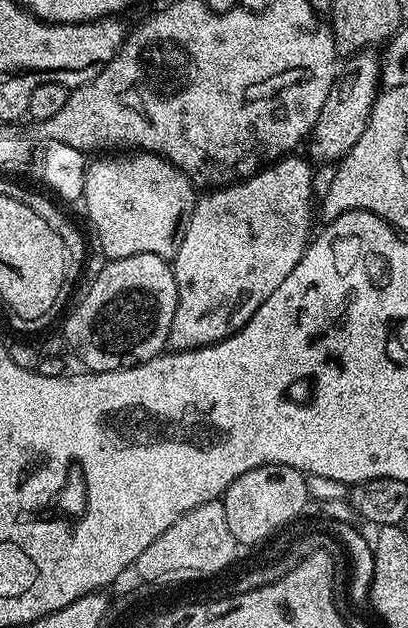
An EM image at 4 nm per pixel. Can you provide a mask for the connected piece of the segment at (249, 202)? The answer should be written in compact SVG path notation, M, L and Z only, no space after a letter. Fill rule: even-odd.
M285 155L279 161L253 173L252 176L225 185L222 189L205 192L197 200L194 211L190 215L190 223L186 227L186 235L182 239L182 247L178 247L178 255L171 262L172 274L178 287L178 307L174 311L174 323L170 323L170 331L168 332L168 345L173 350L201 349L203 345L213 345L219 341L225 341L228 334L246 327L246 323L252 318L254 311L258 311L258 307L262 303L266 303L266 299L270 299L270 295L274 295L274 291L278 291L282 279L286 279L286 275L290 275L290 271L294 271L294 267L298 267L298 259L302 259L302 255L307 251L309 240L314 233L314 228L312 229L314 201L312 205L311 167L313 168L313 166L304 157L305 162L302 158L296 156Z

